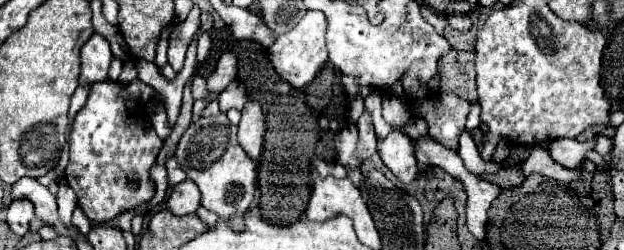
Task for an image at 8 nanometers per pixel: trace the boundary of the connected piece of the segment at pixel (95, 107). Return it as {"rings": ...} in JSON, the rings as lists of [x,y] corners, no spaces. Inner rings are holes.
{"rings":[[[111,80],[93,84],[87,104],[75,116],[65,180],[75,190],[77,204],[91,224],[103,224],[123,212],[137,210],[155,196],[155,182],[149,170],[157,162],[163,140],[143,116],[147,116],[145,108],[129,98],[127,86]]]}

